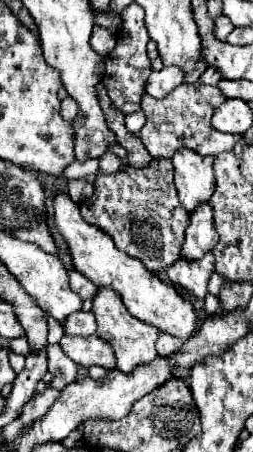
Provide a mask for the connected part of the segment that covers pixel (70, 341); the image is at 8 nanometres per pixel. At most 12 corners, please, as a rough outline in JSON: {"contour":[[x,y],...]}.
{"contour":[[64,334],[60,348],[78,366],[116,368],[114,350],[96,334]]}

